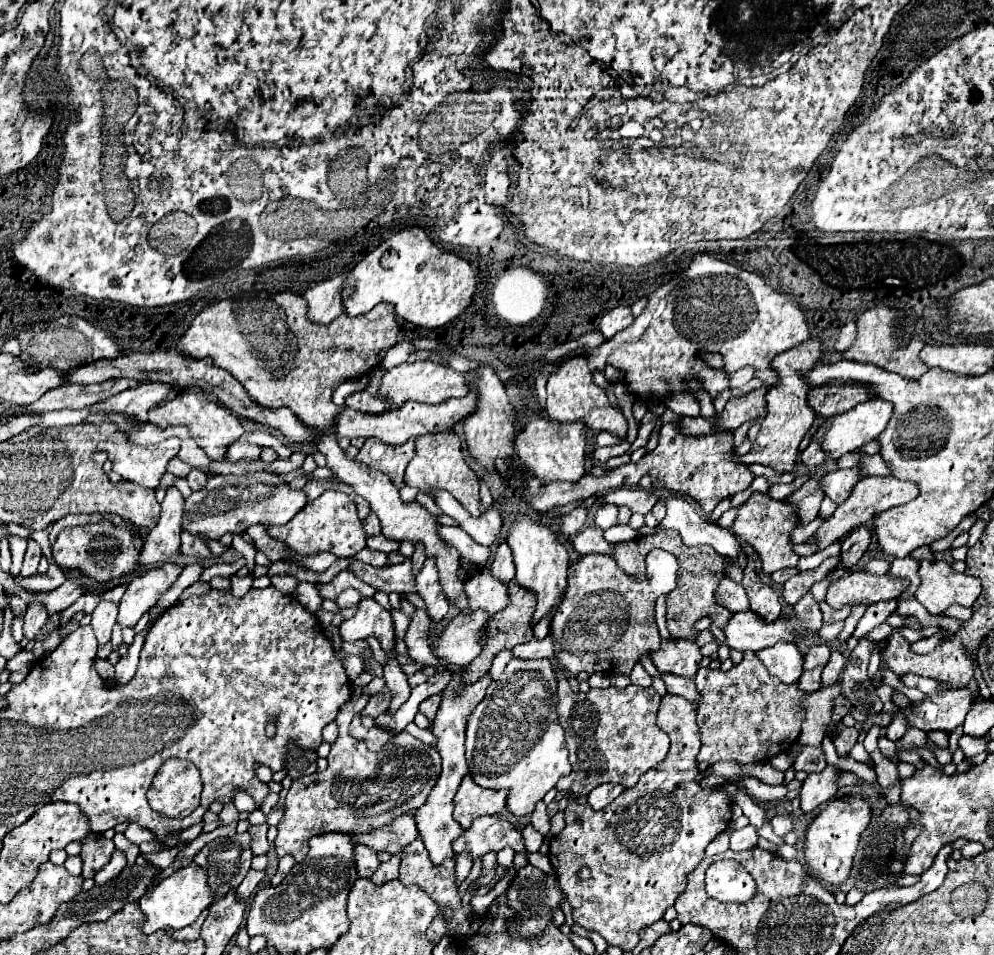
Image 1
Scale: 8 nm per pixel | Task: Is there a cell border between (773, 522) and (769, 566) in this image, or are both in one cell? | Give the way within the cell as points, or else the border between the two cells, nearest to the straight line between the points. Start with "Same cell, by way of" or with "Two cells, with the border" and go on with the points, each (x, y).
Same cell, by way of (764, 555)

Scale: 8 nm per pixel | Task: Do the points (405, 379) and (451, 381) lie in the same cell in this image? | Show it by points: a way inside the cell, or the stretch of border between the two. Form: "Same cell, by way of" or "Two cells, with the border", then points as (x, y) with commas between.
Same cell, by way of (428, 381)

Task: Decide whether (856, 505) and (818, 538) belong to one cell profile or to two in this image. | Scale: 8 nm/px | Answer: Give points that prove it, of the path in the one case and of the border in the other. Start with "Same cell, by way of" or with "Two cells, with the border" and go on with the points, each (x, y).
Same cell, by way of (861, 509)

